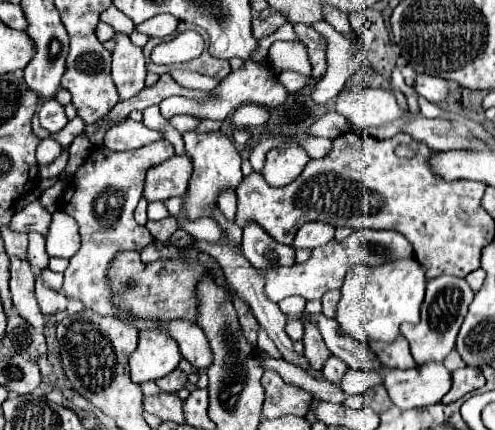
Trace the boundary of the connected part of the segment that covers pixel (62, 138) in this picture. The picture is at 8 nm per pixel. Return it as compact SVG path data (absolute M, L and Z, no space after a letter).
M75 116L73 120L67 122L67 126L65 126L61 132L53 134L53 138L55 138L63 148L67 148L83 130L85 130L85 122L83 122L79 116Z

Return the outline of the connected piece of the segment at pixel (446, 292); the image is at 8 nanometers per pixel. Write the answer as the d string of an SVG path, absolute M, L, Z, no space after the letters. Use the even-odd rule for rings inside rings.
M437 276L427 282L427 294L421 306L421 322L417 326L401 324L401 334L409 340L411 354L417 364L425 364L429 360L443 362L443 358L455 348L455 338L471 300L473 300L473 292L463 278Z

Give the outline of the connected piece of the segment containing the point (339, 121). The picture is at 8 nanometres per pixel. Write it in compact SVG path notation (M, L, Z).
M327 112L319 120L313 122L313 126L307 130L307 134L319 134L325 138L337 138L337 134L343 134L347 130L349 122L339 112Z

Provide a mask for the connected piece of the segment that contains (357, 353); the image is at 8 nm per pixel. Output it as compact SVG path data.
M303 312L299 316L299 322L311 322L317 326L317 330L321 332L327 348L331 350L331 354L335 354L337 358L341 358L349 368L357 368L357 370L369 370L371 368L371 358L373 352L369 350L369 346L359 344L357 340L345 336L339 328L339 322L333 318L327 318L325 314L309 314Z

